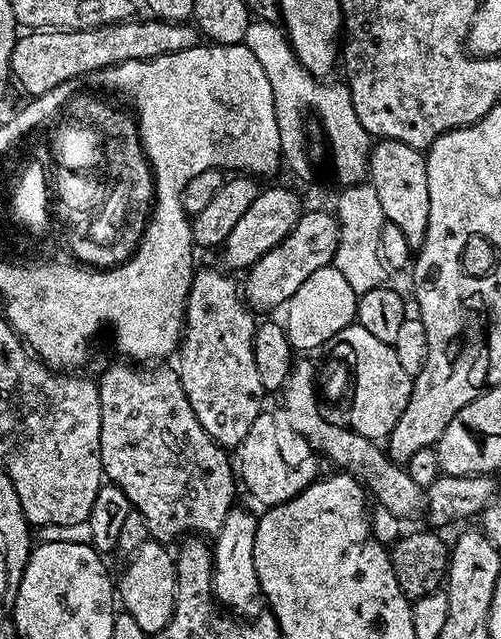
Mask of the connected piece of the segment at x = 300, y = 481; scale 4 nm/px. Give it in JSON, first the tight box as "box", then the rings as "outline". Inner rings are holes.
{"box":[237,411,320,507],"outline":[[[269,411],[259,414],[256,421],[253,421],[252,428],[246,433],[237,454],[240,482],[242,486],[244,483],[252,497],[263,507],[283,504],[300,495],[320,474],[317,463],[319,457],[315,449],[285,421],[280,422],[277,427],[273,426],[273,417]]]}

